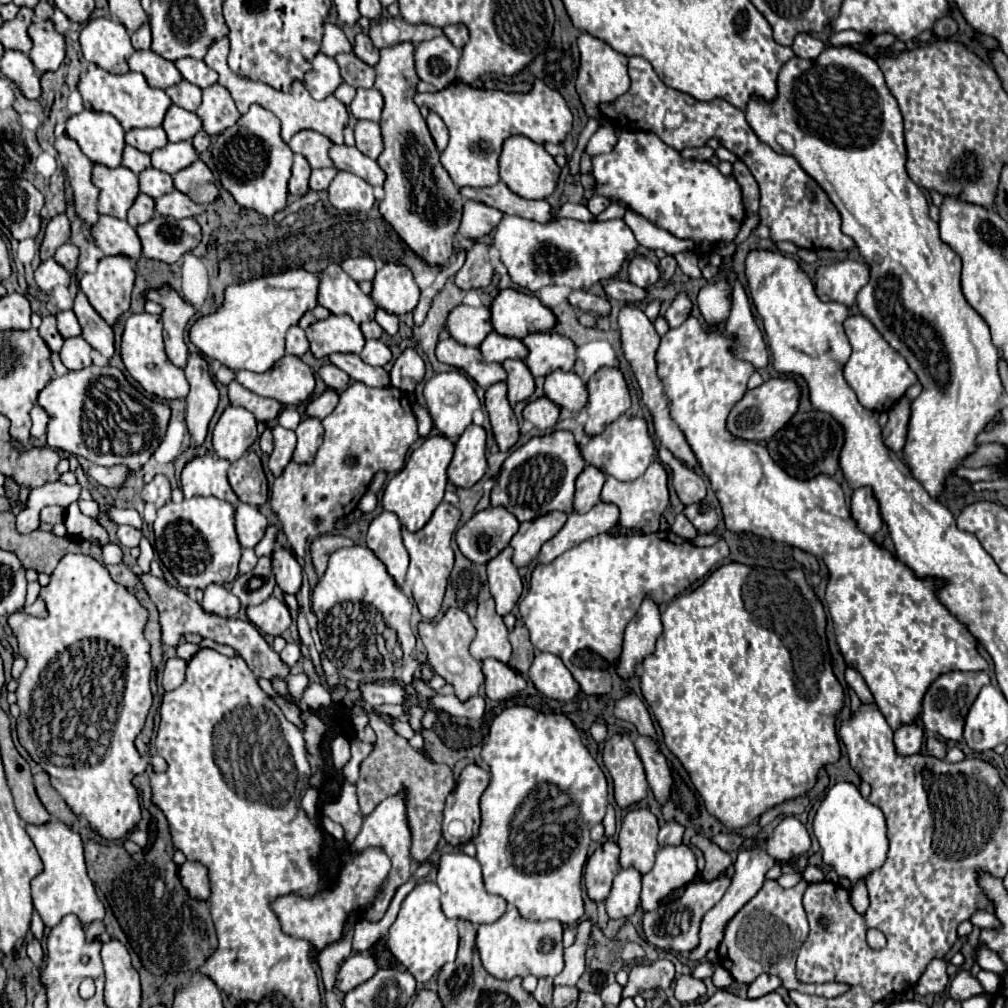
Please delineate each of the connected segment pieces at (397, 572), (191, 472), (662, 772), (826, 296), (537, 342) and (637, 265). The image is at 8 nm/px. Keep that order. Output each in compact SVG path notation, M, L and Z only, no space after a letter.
M381 512L369 526L367 548L385 564L395 584L403 586L409 566L409 554L401 540L401 524L395 514Z
M213 456L193 458L181 472L181 490L185 498L193 496L215 496L219 500L227 500L229 504L237 504L239 498L231 492L227 482L229 462Z
M637 736L635 748L637 748L637 754L639 754L643 766L645 766L647 782L649 782L655 798L659 802L665 802L671 794L671 784L673 784L665 756L661 754L657 742L651 740L651 736Z
M839 260L831 264L819 264L815 268L815 292L823 302L841 302L845 306L855 304L857 292L869 280L869 264L857 260Z
M535 332L523 338L529 350L525 364L533 376L547 376L553 370L571 370L575 364L575 344L557 332Z
M635 256L629 262L629 280L639 286L639 288L647 288L651 284L655 284L659 280L659 268L645 256Z

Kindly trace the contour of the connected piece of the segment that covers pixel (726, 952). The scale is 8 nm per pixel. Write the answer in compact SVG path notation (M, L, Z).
M765 880L765 886L727 922L717 954L721 966L725 966L737 982L751 984L759 974L775 974L785 982L787 990L801 990L805 994L835 998L849 990L849 984L843 982L803 984L795 978L795 958L799 946L805 942L809 934L807 916L801 904L805 888L805 880L801 880L797 886L789 890L781 888L777 880Z

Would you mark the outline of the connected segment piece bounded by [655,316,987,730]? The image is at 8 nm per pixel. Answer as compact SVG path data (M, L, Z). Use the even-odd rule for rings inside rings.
M691 316L679 328L669 330L657 348L657 376L665 386L665 394L671 406L671 418L685 434L703 474L709 478L713 492L721 504L725 526L731 532L751 532L755 536L771 538L795 548L801 548L813 556L823 558L831 578L827 584L827 608L835 624L837 644L845 658L845 664L859 670L869 686L875 704L883 712L887 724L897 730L913 724L921 714L921 702L927 688L945 672L953 670L987 670L985 658L977 650L977 640L971 636L965 624L961 624L935 596L935 580L917 580L913 572L891 556L885 548L877 546L867 534L859 532L849 508L845 506L843 490L831 476L815 476L815 480L795 480L787 476L779 464L775 464L765 446L749 440L741 440L729 434L725 428L727 414L747 392L747 380L755 372L751 362L739 360L733 354L735 338L727 334L723 326L705 326L701 318Z

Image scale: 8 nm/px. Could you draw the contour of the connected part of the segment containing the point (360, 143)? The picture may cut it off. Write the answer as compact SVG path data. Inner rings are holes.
M359 120L355 124L355 146L369 158L377 160L377 156L383 150L383 138L381 138L381 128L375 122L369 120Z

